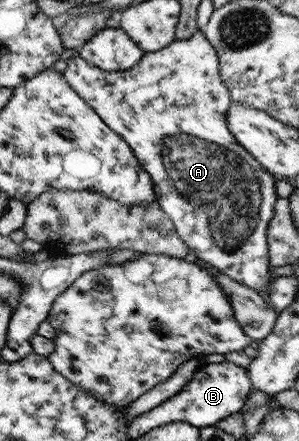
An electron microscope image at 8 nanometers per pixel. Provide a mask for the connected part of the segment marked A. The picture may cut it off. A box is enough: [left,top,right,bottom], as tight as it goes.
[61,30,276,292]

